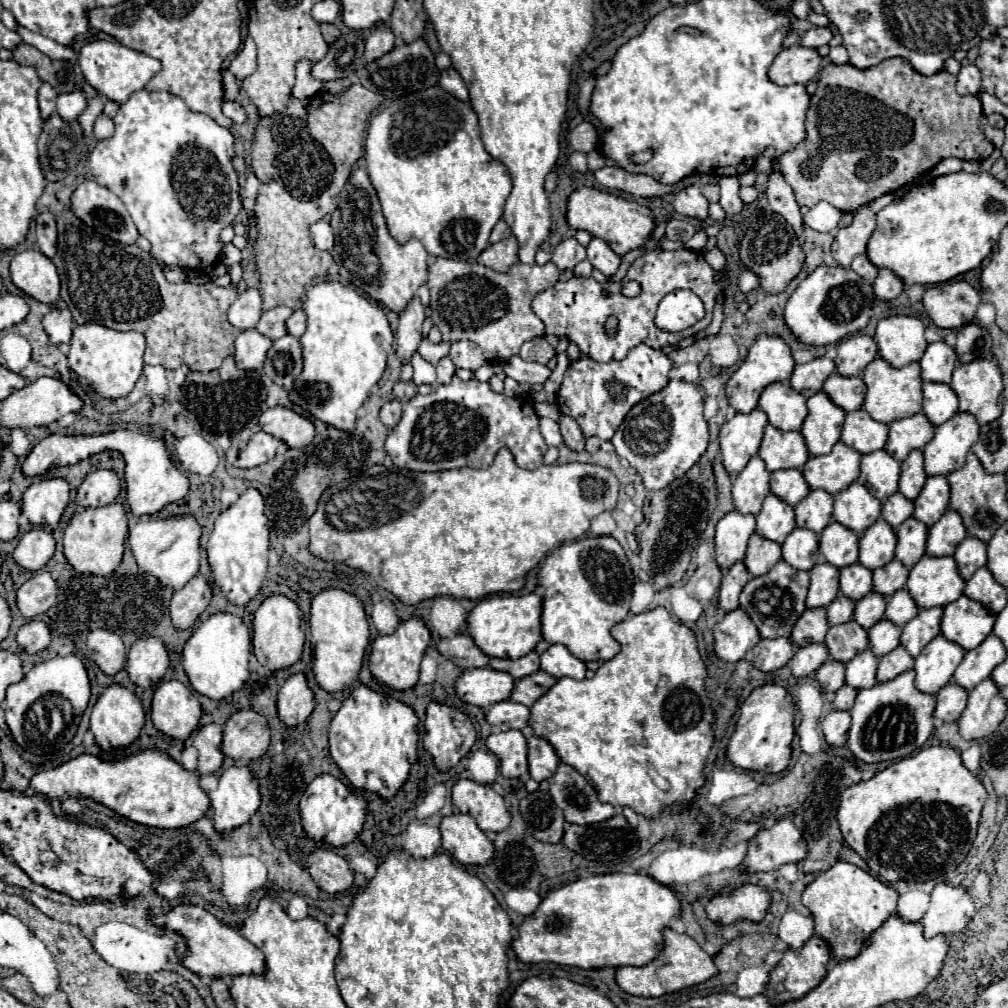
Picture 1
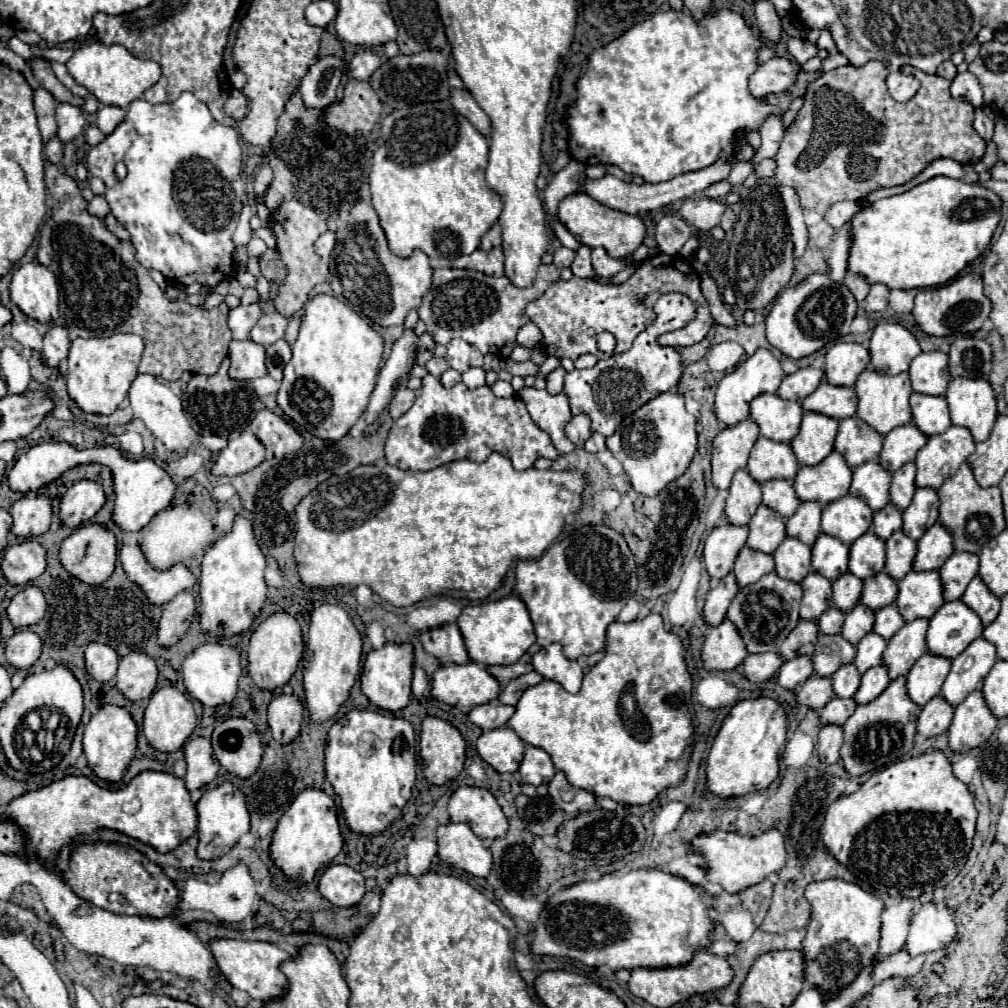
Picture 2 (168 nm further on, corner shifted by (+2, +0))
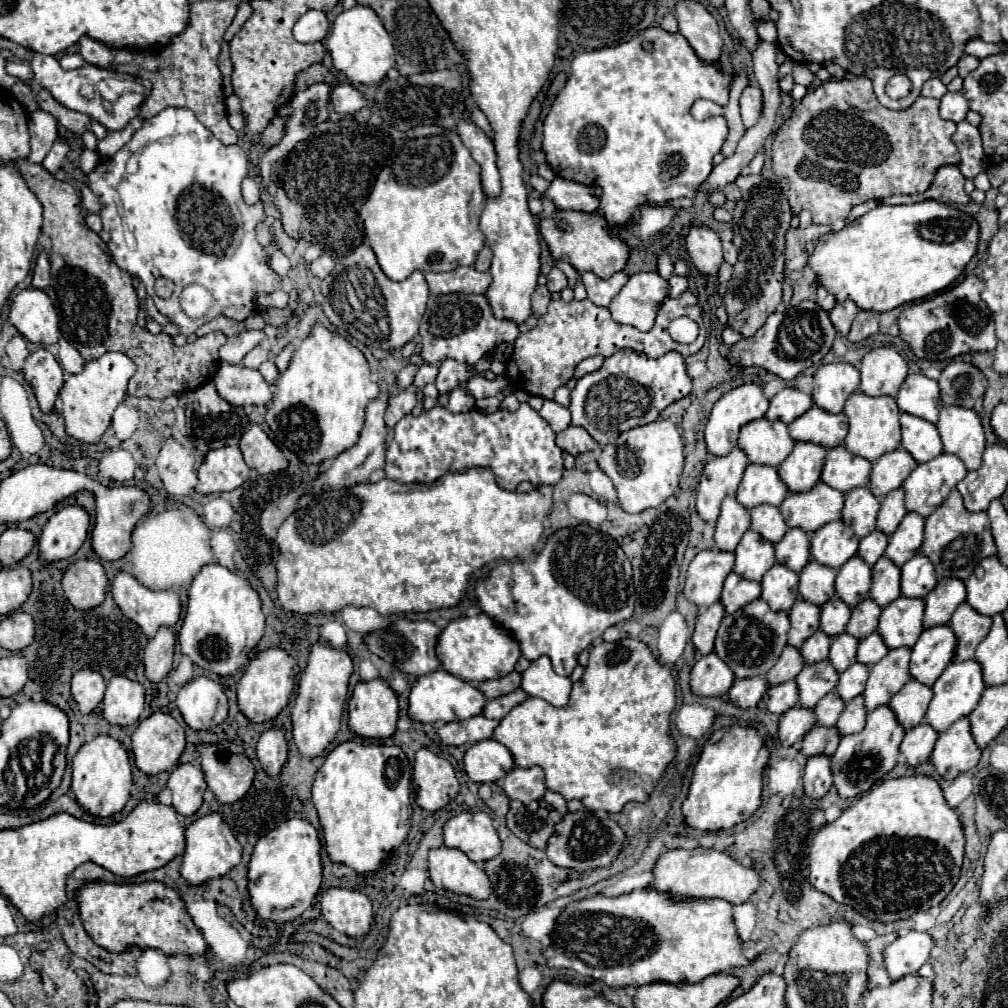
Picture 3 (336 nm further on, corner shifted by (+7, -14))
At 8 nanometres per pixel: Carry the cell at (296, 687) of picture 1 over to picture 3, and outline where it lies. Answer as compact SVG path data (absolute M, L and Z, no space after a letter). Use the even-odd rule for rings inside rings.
M269 728L257 742L257 758L267 774L279 774L287 762L287 738L283 728Z

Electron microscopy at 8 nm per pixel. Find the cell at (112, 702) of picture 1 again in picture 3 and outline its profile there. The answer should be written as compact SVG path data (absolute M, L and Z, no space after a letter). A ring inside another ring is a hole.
M95 736L91 742L85 742L73 758L73 782L71 782L77 802L91 812L93 816L111 816L121 812L129 800L133 786L131 764L125 746L111 736Z

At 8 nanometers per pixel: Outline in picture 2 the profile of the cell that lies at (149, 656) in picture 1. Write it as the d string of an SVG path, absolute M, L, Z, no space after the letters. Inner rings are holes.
M130 652L120 660L118 674L114 678L116 690L128 700L146 700L156 688L156 662L138 652Z

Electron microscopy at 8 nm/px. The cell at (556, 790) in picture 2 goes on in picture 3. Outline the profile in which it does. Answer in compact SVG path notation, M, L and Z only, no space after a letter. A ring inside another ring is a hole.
M547 790L545 796L543 796L543 800L545 800L551 808L555 808L561 818L567 814L567 802L565 802L565 798L563 798L561 794L555 794L555 792L549 792L549 790Z

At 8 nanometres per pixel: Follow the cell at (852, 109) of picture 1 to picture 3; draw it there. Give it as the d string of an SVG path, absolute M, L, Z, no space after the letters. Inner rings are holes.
M859 76L855 80L831 78L795 104L791 116L777 130L771 164L795 216L799 216L801 210L809 210L813 224L833 224L843 220L855 204L881 200L893 194L925 192L941 166L959 164L957 146L951 138L955 128L955 122L939 116L937 98L919 96L907 110L893 112L877 102L873 82L867 76Z

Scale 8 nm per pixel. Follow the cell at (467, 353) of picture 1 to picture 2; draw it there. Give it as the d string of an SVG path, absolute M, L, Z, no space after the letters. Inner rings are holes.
M454 338L450 344L448 344L448 352L446 352L446 362L450 368L458 370L458 372L466 372L468 368L472 366L482 366L484 360L482 360L482 352L468 344L468 342L462 342L460 338Z

